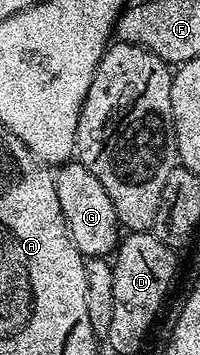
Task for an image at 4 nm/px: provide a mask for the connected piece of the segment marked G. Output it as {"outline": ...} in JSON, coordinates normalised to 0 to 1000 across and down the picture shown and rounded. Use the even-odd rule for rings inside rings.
{"outline":[[[350,448],[265,487],[275,549],[295,549],[295,583],[315,594],[315,617],[335,628],[335,651],[410,724],[540,727],[595,687],[595,637],[575,606],[575,572],[535,538],[515,538],[515,515],[435,482],[400,454]]]}

